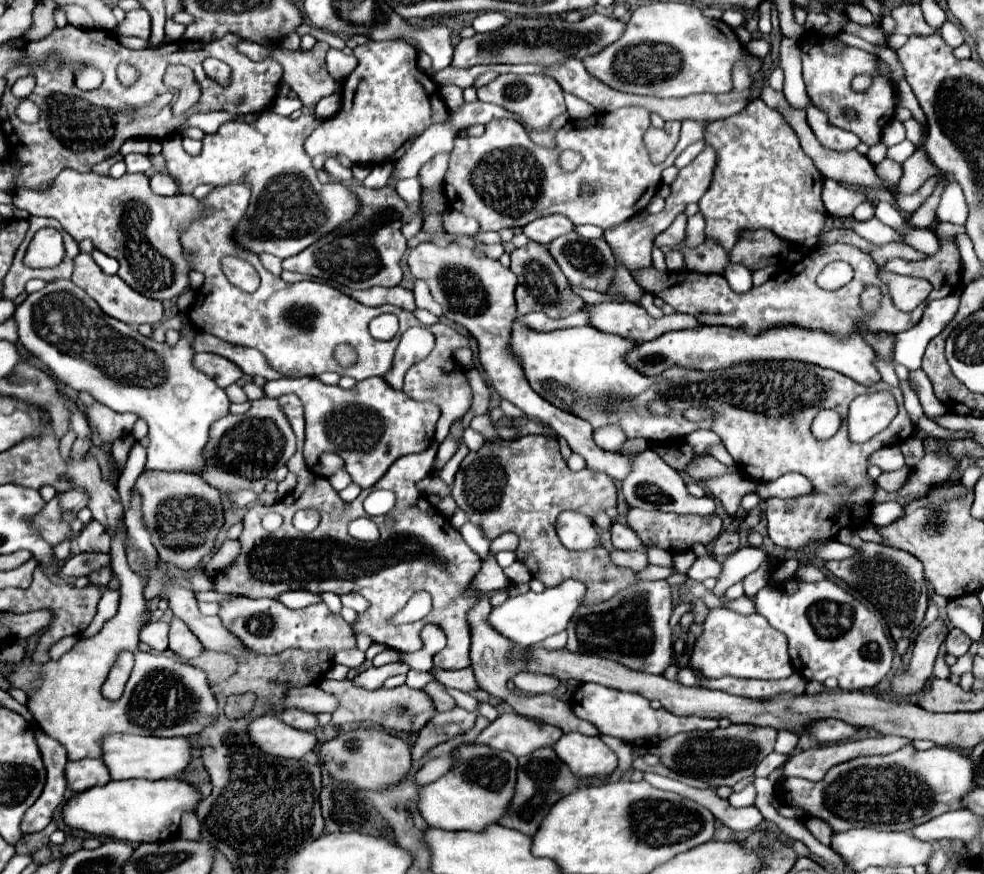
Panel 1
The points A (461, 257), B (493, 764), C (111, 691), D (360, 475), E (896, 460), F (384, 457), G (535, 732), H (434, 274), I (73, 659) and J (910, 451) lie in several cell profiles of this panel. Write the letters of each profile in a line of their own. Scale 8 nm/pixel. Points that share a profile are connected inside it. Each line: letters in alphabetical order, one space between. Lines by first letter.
A H
B
C
D F
E
G
I
J

